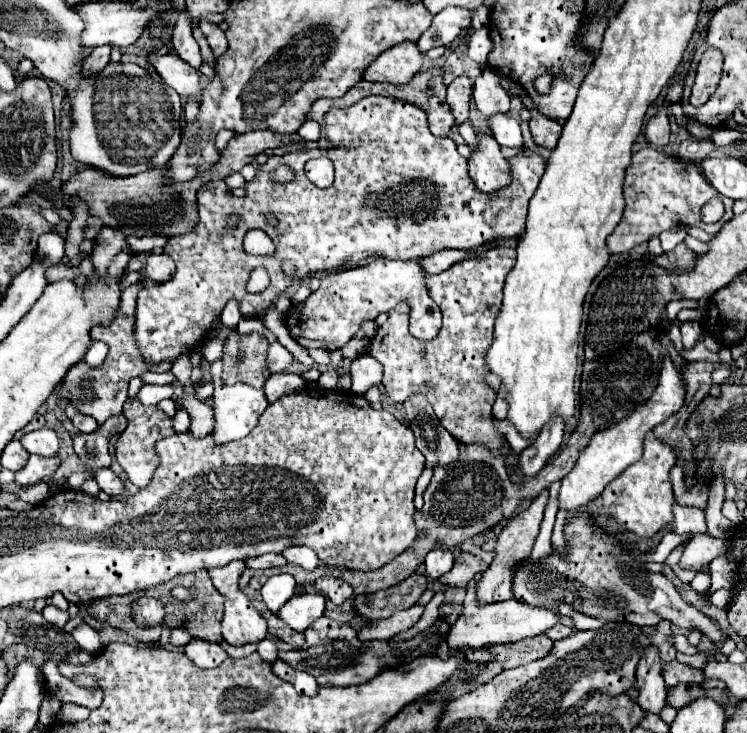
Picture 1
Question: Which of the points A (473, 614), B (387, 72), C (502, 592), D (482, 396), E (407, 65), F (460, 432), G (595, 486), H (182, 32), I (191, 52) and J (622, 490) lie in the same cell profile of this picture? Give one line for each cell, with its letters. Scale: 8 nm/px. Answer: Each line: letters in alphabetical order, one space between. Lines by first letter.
A
B E
C
D F
G
H I
J

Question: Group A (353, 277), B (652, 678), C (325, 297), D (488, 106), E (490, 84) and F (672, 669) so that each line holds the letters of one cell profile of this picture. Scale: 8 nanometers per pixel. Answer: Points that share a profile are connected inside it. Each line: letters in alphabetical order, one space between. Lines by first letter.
A C
B
D E
F

